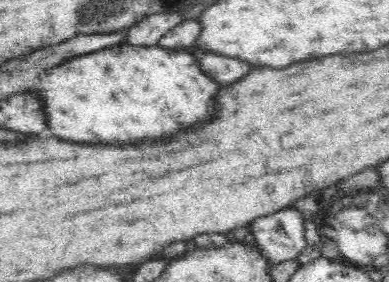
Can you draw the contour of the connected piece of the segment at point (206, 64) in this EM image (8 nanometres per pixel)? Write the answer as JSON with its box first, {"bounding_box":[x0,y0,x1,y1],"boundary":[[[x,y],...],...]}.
{"bounding_box":[195,52,251,86],"boundary":[[[197,52],[195,54],[201,70],[220,86],[229,85],[239,78],[243,78],[245,74],[249,74],[251,66],[243,60],[237,58],[227,58],[221,54],[213,54],[212,52]]]}

